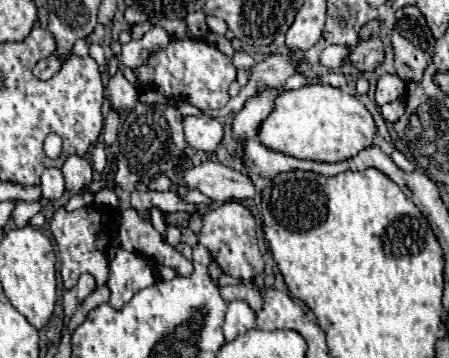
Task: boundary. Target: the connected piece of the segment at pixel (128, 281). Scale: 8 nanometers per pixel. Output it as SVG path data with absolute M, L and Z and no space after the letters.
M119 246L111 262L111 272L107 282L111 288L109 304L113 308L121 308L135 296L135 292L155 284L155 280L157 280L155 266L147 258L127 252Z

